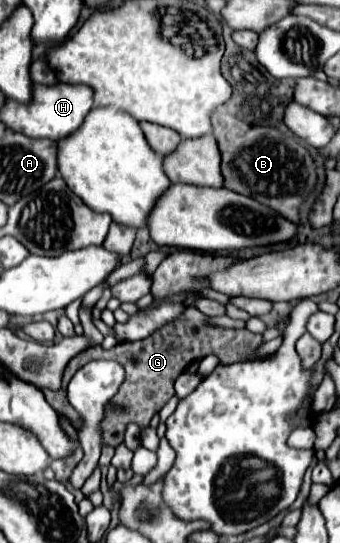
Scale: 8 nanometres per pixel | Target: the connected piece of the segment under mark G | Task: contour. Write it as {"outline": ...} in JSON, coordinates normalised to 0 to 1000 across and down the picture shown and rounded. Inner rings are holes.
{"outline":[[[547,567],[535,582],[524,582],[512,593],[476,600],[459,608],[447,619],[400,630],[353,630],[335,641],[312,645],[300,637],[271,637],[224,652],[182,692],[182,715],[176,718],[124,718],[135,726],[135,737],[188,766],[212,773],[224,785],[229,770],[206,740],[194,737],[194,711],[206,696],[235,681],[247,670],[265,663],[341,663],[347,670],[365,674],[371,681],[371,700],[359,703],[341,733],[335,733],[335,751],[324,751],[318,770],[306,773],[306,818],[347,821],[365,810],[365,792],[376,777],[400,777],[406,785],[429,785],[441,770],[512,729],[512,703],[535,681],[547,681],[565,667],[600,659],[606,652],[635,652],[647,659],[647,670],[676,670],[676,667],[706,667],[729,663],[747,656],[747,645],[771,634],[765,615],[741,615],[729,608],[665,608],[665,604],[618,604],[600,597],[606,582],[594,582],[576,567]],[[388,656],[388,670],[382,670]]]}

